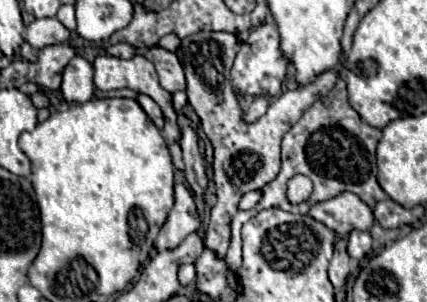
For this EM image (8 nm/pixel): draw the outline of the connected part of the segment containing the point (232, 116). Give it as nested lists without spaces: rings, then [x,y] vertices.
[[[196,32],[184,38],[180,48],[176,50],[176,56],[186,76],[188,102],[200,116],[202,130],[214,148],[212,170],[214,170],[218,202],[210,212],[210,226],[206,230],[204,244],[220,260],[226,258],[226,252],[230,248],[230,222],[238,212],[238,202],[242,194],[250,190],[258,190],[268,180],[276,178],[276,172],[280,170],[280,140],[284,132],[288,132],[288,128],[296,124],[296,120],[304,114],[304,110],[308,110],[318,98],[326,96],[338,78],[334,70],[322,72],[310,84],[300,86],[296,90],[288,90],[280,98],[274,98],[274,100],[282,100],[282,104],[270,104],[268,112],[256,122],[246,122],[240,106],[240,98],[234,92],[232,78],[230,78],[230,70],[238,54],[238,46],[240,46],[238,38],[230,32]]]

